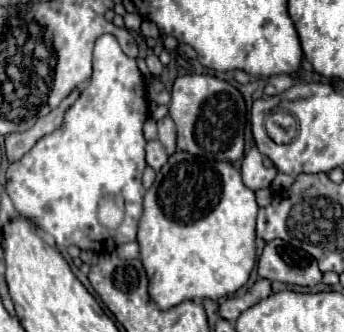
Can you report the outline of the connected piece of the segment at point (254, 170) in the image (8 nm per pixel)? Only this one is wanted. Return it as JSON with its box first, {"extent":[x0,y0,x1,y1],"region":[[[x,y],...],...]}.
{"extent":[242,147,276,191],"region":[[[252,147],[242,161],[242,181],[246,187],[250,187],[252,191],[270,187],[272,179],[276,177],[276,167],[264,167],[262,163],[262,155],[256,147]]]}

